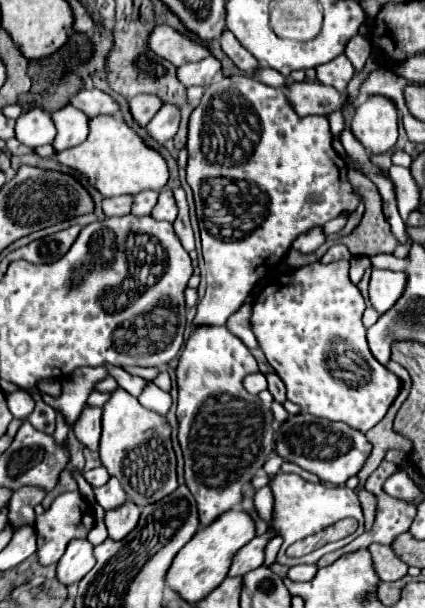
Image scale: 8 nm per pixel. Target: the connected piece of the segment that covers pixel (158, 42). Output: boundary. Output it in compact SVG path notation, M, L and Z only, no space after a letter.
M166 24L156 26L148 46L154 54L170 60L176 66L182 66L186 62L200 62L202 58L210 56L210 50L206 44L200 44L190 32L178 32Z

